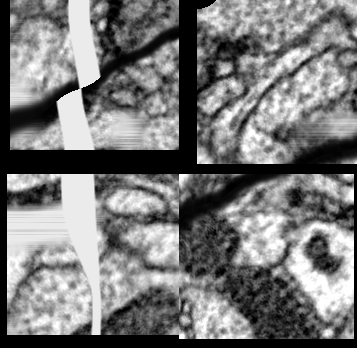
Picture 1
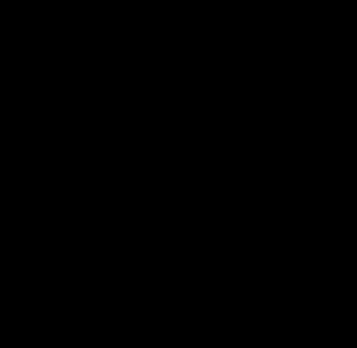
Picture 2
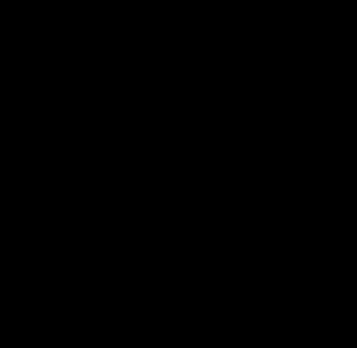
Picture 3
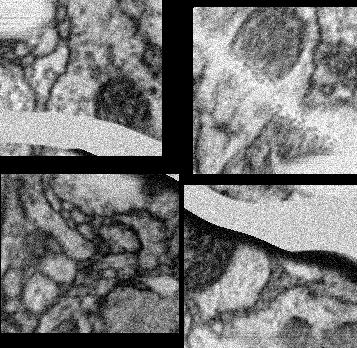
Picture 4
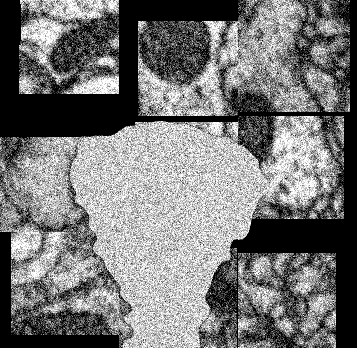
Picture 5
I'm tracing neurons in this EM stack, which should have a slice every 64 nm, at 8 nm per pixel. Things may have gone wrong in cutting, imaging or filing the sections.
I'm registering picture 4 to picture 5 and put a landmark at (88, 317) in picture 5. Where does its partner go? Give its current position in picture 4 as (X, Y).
(337, 331)

